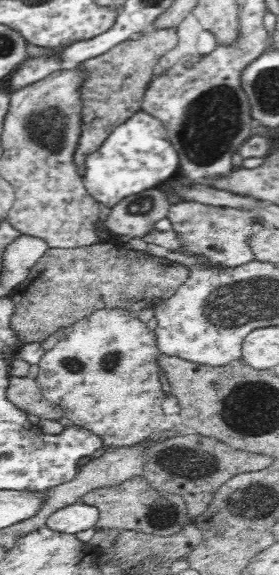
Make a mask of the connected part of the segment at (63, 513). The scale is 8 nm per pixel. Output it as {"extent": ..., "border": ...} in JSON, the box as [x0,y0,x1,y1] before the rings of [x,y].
{"extent":[46,502,98,534],"border":[[[82,502],[67,504],[54,511],[46,521],[46,527],[53,531],[76,534],[86,529],[96,528],[98,509]]]}

